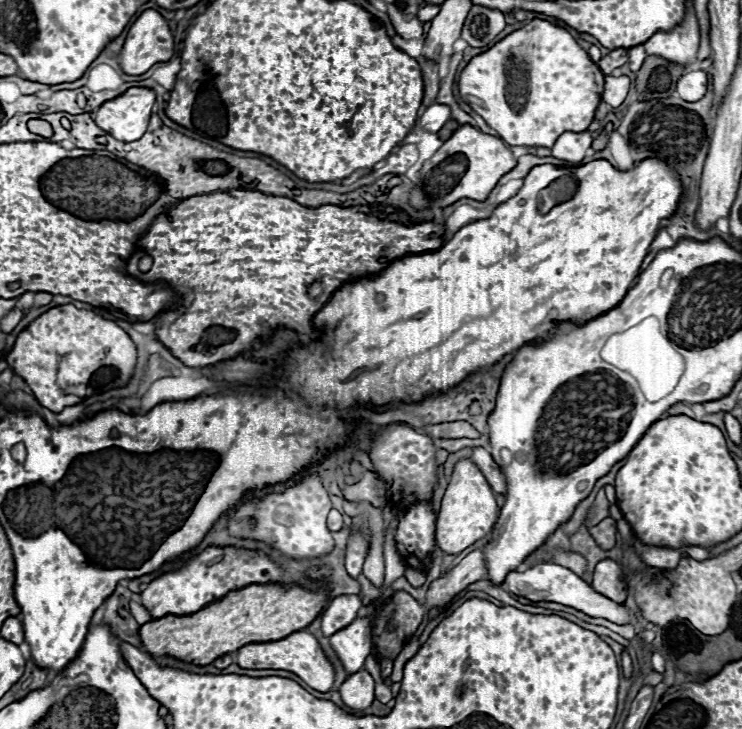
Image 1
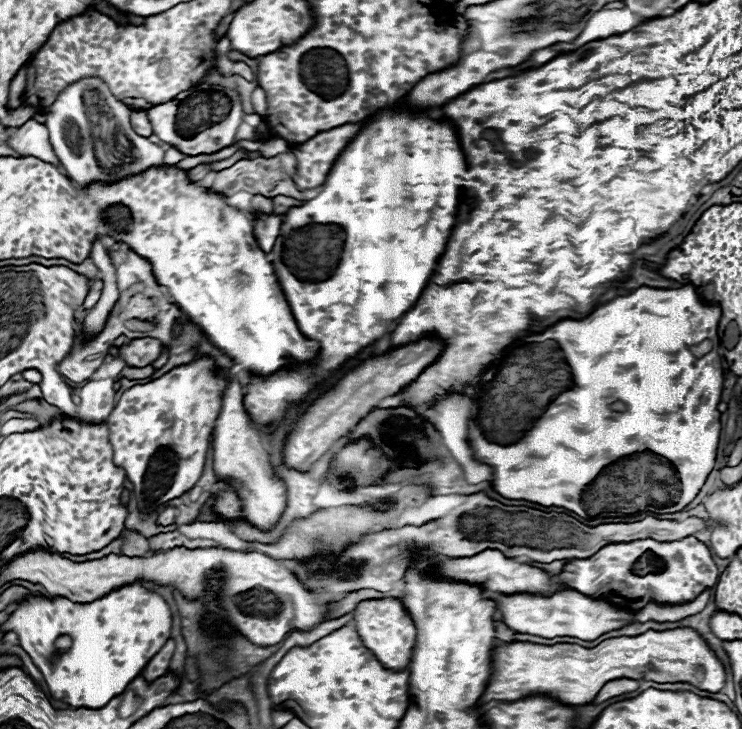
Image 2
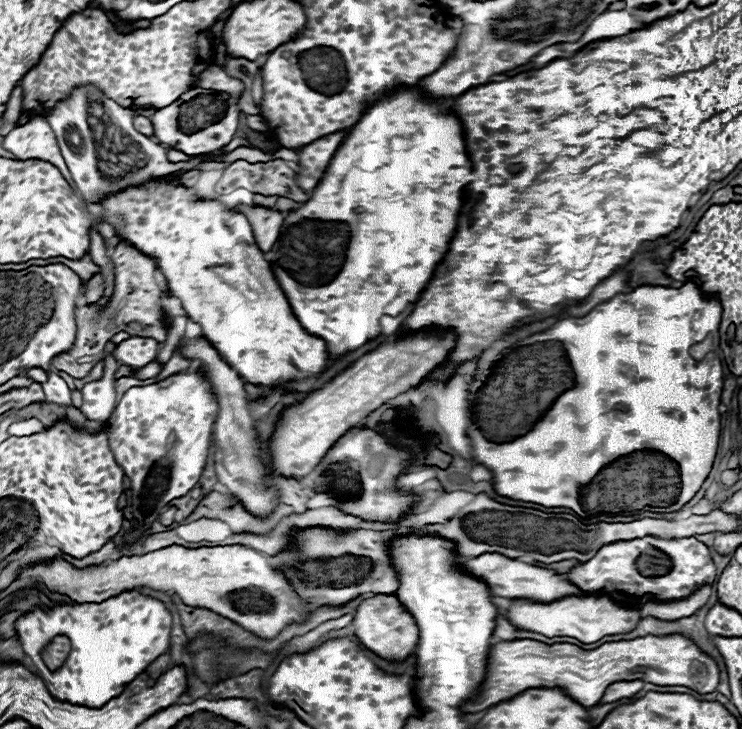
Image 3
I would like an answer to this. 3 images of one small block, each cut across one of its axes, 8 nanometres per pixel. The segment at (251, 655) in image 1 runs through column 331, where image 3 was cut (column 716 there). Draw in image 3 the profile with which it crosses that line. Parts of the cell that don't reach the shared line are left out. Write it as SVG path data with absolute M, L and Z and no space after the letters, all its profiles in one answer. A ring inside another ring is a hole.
M668 634L668 636L644 636L634 640L618 640L618 642L606 642L594 650L582 650L576 644L542 644L534 640L512 640L512 642L498 642L490 648L488 656L488 672L486 680L482 682L480 694L476 700L470 700L462 706L464 712L480 712L486 710L492 704L498 704L502 700L510 700L530 688L560 688L566 692L574 702L582 706L594 706L608 684L620 682L620 680L644 680L658 686L688 686L696 688L698 692L714 692L720 684L720 668L714 658L704 654L696 642L684 634Z

